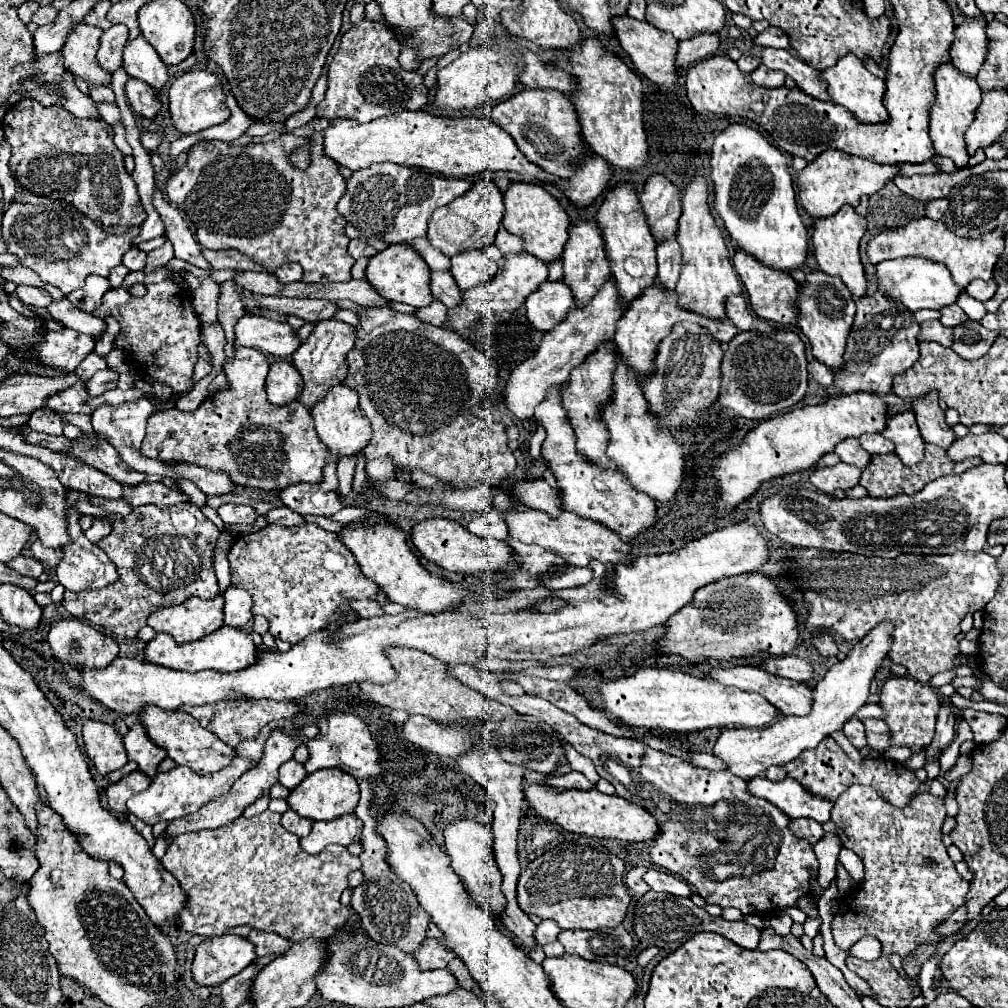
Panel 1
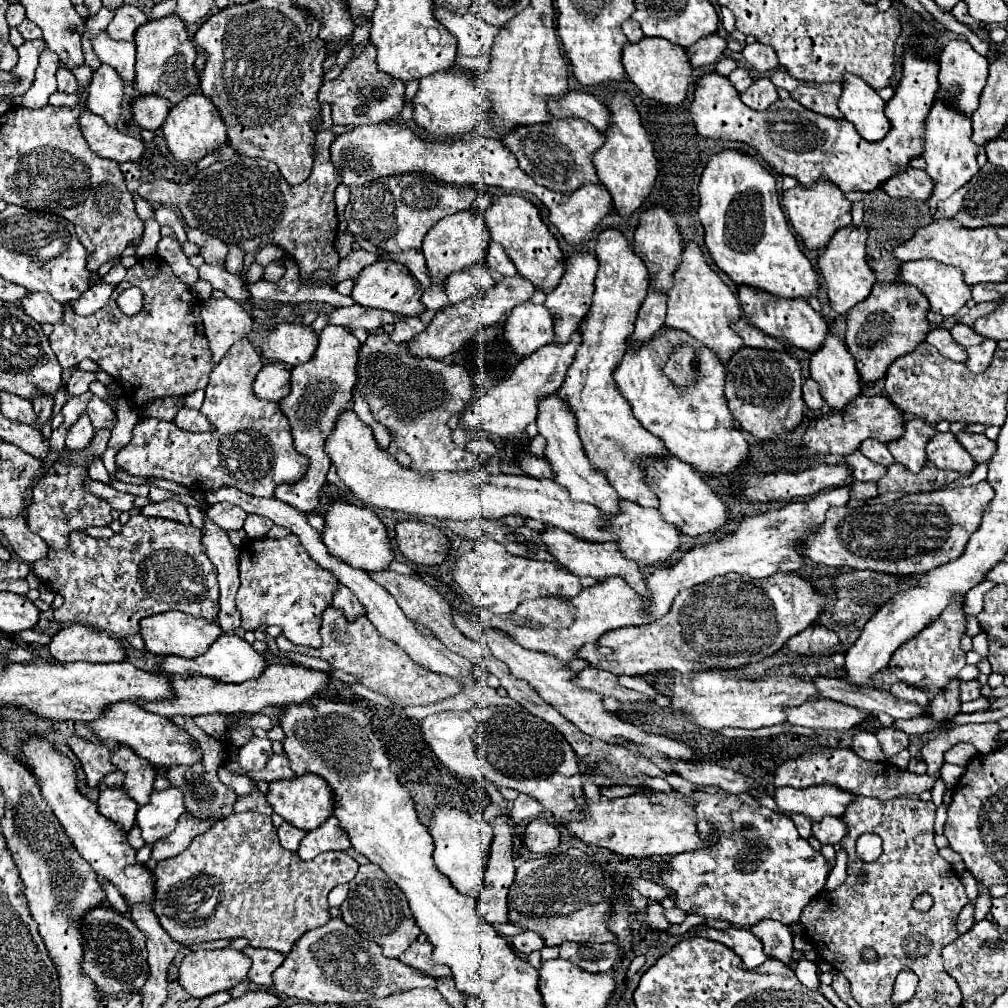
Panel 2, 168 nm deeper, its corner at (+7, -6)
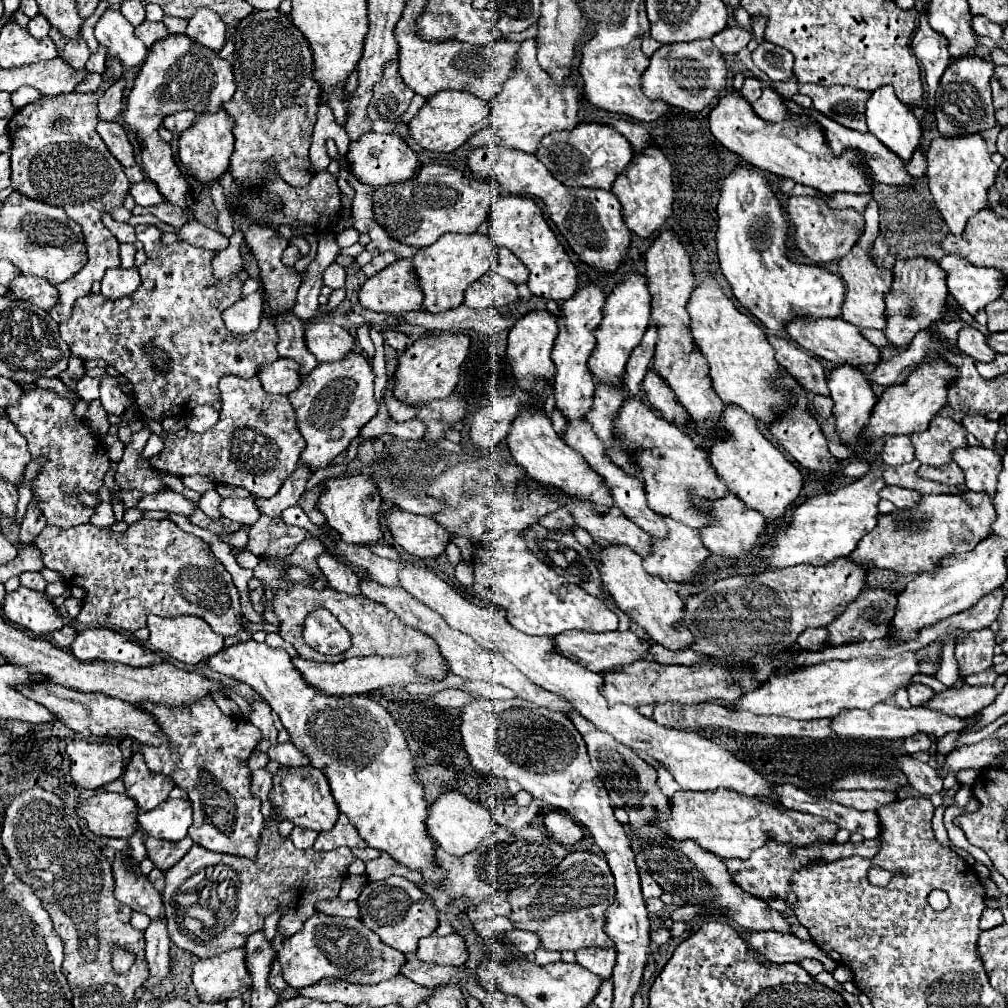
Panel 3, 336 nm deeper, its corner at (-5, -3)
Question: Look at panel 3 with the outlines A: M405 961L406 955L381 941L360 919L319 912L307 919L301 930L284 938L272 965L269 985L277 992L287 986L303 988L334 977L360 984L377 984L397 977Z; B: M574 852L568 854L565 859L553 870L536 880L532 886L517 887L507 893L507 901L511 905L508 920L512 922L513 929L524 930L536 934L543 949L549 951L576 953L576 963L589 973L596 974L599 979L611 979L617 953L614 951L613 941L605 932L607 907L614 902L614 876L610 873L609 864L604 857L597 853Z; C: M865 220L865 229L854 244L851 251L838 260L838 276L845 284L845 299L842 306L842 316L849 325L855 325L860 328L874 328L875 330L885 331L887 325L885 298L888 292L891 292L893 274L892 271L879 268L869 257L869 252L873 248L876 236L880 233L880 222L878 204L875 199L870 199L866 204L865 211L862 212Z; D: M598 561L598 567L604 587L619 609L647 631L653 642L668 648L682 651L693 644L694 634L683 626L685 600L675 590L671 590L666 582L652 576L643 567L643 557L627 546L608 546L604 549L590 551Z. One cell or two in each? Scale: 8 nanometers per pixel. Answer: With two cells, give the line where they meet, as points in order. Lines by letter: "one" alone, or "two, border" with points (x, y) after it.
A: two, border (276, 958), (280, 966), (282, 978), (288, 985)
B: two, border (613, 948), (590, 946), (578, 949), (575, 952)
C: one
D: one

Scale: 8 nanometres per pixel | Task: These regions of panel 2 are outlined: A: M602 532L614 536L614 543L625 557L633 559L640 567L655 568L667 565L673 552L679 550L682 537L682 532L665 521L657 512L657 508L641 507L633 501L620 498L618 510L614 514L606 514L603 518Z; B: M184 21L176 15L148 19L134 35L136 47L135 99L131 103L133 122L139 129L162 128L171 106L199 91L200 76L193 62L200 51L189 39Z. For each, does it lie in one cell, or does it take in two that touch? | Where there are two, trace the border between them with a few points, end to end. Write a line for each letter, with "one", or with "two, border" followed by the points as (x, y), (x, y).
A: one
B: two, border (136, 97), (141, 94), (155, 93), (166, 98), (172, 105)

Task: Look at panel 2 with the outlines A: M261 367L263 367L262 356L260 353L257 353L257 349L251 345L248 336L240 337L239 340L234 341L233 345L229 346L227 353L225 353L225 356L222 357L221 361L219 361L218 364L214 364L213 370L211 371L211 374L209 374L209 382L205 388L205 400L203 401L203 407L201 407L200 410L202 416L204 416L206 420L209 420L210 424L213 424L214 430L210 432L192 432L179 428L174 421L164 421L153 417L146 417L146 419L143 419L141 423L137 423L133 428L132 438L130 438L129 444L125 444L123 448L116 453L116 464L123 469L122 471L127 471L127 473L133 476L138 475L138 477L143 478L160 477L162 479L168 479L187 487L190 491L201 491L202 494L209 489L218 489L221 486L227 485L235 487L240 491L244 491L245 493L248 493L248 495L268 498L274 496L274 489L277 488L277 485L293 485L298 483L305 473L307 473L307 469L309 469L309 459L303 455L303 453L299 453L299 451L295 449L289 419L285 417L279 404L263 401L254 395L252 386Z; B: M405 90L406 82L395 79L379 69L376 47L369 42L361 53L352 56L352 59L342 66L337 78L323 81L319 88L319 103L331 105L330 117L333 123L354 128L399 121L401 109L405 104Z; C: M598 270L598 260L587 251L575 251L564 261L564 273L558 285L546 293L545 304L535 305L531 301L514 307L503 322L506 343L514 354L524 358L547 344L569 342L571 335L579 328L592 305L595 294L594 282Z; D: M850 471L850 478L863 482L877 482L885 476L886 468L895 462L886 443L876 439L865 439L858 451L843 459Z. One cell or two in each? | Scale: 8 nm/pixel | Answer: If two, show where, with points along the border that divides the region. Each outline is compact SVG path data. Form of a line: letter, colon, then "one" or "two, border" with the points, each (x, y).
A: one
B: one
C: two, border (545, 304), (553, 317), (554, 341)
D: two, border (858, 450), (870, 460), (881, 464), (885, 468)

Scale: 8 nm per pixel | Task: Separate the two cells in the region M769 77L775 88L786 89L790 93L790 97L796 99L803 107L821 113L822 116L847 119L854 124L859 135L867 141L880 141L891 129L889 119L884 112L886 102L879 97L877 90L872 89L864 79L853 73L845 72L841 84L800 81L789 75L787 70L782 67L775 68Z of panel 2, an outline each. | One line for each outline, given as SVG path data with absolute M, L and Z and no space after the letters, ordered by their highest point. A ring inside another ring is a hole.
M784 68L772 71L771 82L775 88L786 89L792 99L796 99L803 107L821 113L822 116L843 118L838 107L838 97L842 93L839 83L813 83L793 78Z
M845 72L838 107L844 119L854 124L859 135L867 141L880 141L891 129L885 115L886 102L864 79Z

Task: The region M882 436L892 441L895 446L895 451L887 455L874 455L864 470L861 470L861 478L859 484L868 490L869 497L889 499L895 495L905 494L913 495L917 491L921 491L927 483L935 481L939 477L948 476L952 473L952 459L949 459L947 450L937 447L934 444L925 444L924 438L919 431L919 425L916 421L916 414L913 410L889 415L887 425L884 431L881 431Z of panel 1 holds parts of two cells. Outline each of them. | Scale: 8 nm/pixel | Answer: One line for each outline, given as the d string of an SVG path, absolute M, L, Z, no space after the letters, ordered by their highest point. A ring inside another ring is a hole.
M913 410L889 415L887 425L881 434L892 441L895 446L893 453L898 455L907 467L913 467L923 461L925 441L919 431L916 414L913 413Z
M925 444L923 461L913 467L907 467L899 459L898 455L890 453L887 455L874 455L864 470L861 470L859 484L868 490L869 497L889 499L895 495L913 495L921 491L927 483L935 481L939 477L948 476L952 473L952 459L949 459L947 450L934 444Z

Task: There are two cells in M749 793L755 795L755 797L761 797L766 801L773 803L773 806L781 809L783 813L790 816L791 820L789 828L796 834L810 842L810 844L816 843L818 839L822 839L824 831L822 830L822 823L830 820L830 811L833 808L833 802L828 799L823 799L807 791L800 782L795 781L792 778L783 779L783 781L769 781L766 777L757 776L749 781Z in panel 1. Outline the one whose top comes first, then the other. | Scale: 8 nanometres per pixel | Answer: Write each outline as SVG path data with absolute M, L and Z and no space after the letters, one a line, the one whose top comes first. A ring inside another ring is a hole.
M764 775L757 776L749 781L749 793L773 803L791 819L805 817L821 824L830 820L833 802L810 793L792 778L775 782Z
M805 817L791 819L789 828L791 828L791 831L795 833L796 836L809 841L810 844L816 843L818 839L822 839L822 835L825 833L822 830L821 823Z

